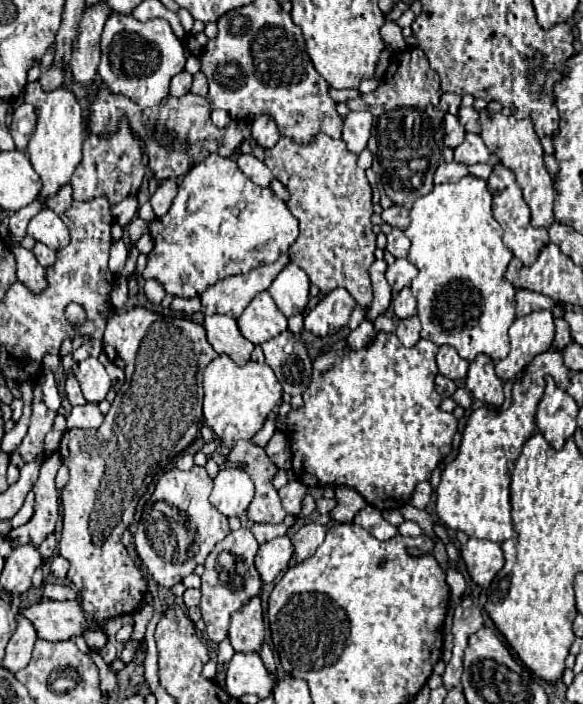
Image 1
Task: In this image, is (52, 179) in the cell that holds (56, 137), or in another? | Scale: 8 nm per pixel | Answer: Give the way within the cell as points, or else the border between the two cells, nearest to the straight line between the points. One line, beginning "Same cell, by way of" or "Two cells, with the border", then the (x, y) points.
Same cell, by way of (56, 174)

